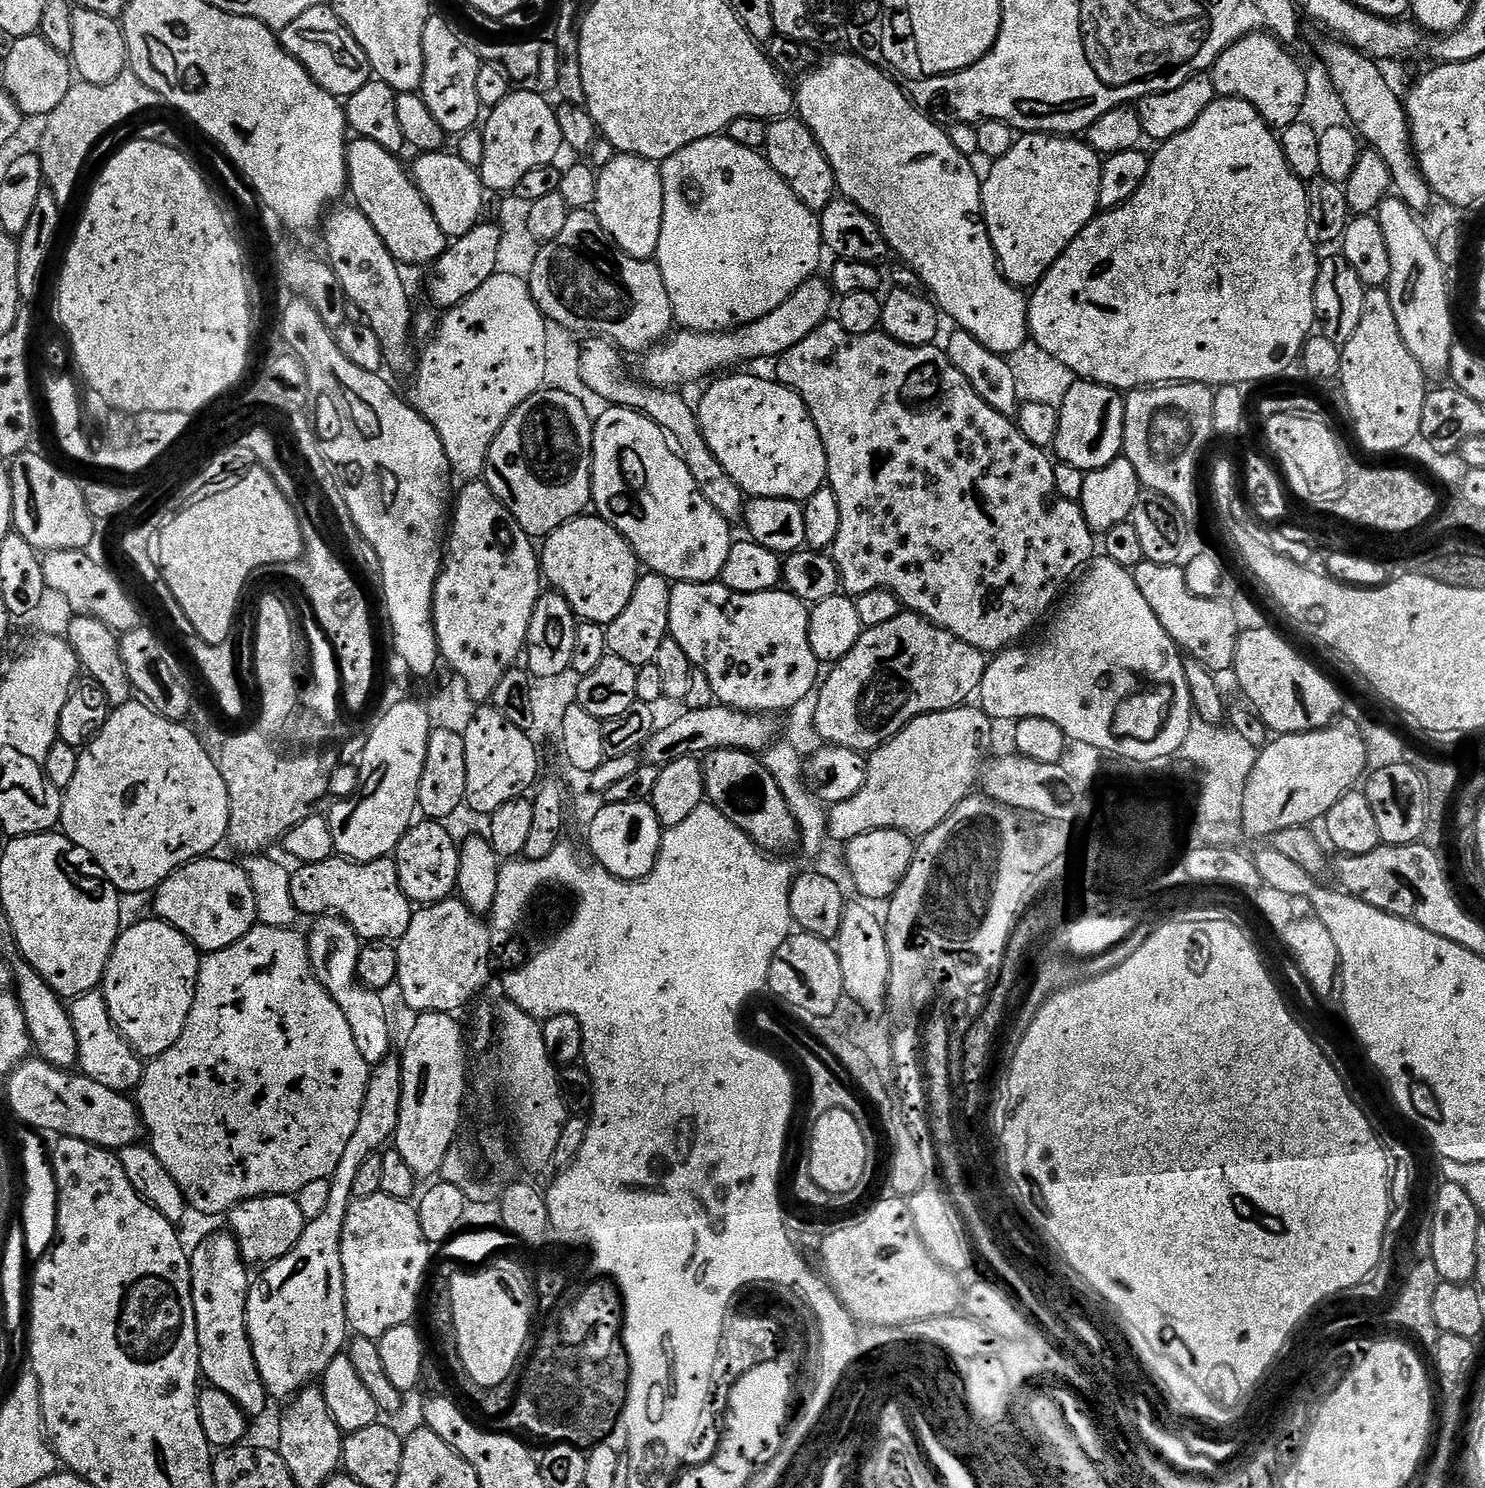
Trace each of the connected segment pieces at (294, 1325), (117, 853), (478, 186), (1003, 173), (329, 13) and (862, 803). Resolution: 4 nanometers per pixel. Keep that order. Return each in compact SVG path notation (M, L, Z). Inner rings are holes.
M388 1055L371 1072L363 1093L360 1121L344 1148L339 1149L340 1161L330 1177L332 1185L326 1207L318 1218L305 1223L296 1245L281 1260L267 1265L248 1289L248 1337L254 1350L254 1362L258 1362L258 1374L262 1374L262 1382L273 1401L291 1401L303 1388L319 1381L326 1366L345 1351L350 1339L344 1305L342 1226L346 1226L348 1207L354 1199L354 1177L366 1158L377 1155L385 1147L383 1144L395 1137L402 1102L399 1055Z
M129 702L120 708L112 708L108 713L108 720L102 726L99 734L91 742L84 745L78 758L78 771L75 772L73 780L70 781L70 786L63 789L59 823L63 835L71 838L78 846L82 846L82 850L86 850L86 854L90 854L90 858L94 858L94 862L98 862L98 866L102 866L106 878L121 894L127 894L127 892L151 893L174 870L178 870L183 864L188 864L192 860L207 857L228 839L230 798L226 790L226 782L220 773L220 765L217 761L212 760L205 748L205 741L199 740L187 728L188 726L187 723L171 720L158 714L155 708L144 702Z
M452 150L425 152L415 158L417 160L410 164L410 175L422 198L430 206L434 218L438 218L438 226L442 226L444 235L457 238L469 234L481 223L483 216L480 215L484 212L486 189L480 181L479 171L466 166L466 162L462 162L462 158L458 158Z
M1030 132L1021 135L1010 146L1010 154L991 161L988 177L980 185L982 219L988 227L990 242L996 251L1000 272L1021 290L1031 290L1048 273L1050 266L1082 234L1082 230L1098 215L1099 179L1102 178L1102 158L1080 138L1065 138L1060 134Z
M327 3L306 10L290 22L290 26L279 29L280 45L289 52L310 74L310 78L322 90L337 98L347 98L362 90L366 82L373 79L372 67L366 58L366 50L358 46L354 34L346 30L342 18Z
M961 706L914 717L897 736L886 741L881 748L876 748L867 757L868 777L858 794L846 798L846 802L831 805L827 835L831 839L833 836L840 846L867 832L887 828L907 832L913 838L924 837L969 797L975 789L972 788L975 784L977 787L986 764L984 739L991 734L992 728L993 721L976 706Z

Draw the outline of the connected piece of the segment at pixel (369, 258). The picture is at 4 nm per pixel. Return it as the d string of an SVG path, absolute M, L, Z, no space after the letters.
M355 206L335 208L327 213L322 224L324 244L328 247L326 259L332 265L349 305L355 311L357 308L364 312L363 319L374 330L374 334L378 334L384 355L384 368L397 372L400 376L411 377L418 367L418 352L417 349L412 349L412 304L408 301L408 288L400 277L401 265L392 257L390 250L386 250L386 242L378 238L378 230L370 226L370 218L366 218L366 214L362 214Z

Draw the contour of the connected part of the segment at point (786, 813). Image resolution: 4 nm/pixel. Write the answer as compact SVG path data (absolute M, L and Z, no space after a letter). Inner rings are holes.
M719 748L703 757L702 771L707 803L714 805L727 820L734 822L734 826L745 832L758 847L769 854L788 854L784 852L801 843L802 833L796 827L796 819L790 810L788 800L759 755L743 752L741 748Z

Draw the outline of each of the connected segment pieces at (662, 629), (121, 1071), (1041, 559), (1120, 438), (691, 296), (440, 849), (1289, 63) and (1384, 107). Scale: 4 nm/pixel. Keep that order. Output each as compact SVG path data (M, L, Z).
M657 572L641 575L634 586L634 594L630 594L630 602L626 602L626 610L614 618L614 622L606 625L608 634L608 650L611 655L630 662L630 666L641 668L653 663L658 654L658 646L669 639L668 623L670 622L670 596L672 584Z
M103 991L87 992L85 996L75 997L74 1023L76 1037L80 1043L81 1061L93 1060L96 1063L92 1069L87 1069L86 1075L94 1082L102 1082L102 1086L107 1088L131 1089L134 1081L144 1075L145 1065L141 1057L136 1055L136 1051L124 1041L124 1035L114 1026Z
M829 318L822 326L818 326L818 330L814 330L814 334L810 334L810 338L802 338L798 346L790 346L790 350L779 356L775 364L775 379L797 392L802 402L806 402L810 418L814 418L814 426L818 426L822 446L826 446L826 484L831 488L834 498L838 498L840 515L838 534L830 555L840 575L841 589L847 595L855 598L870 590L884 588L893 592L907 611L923 616L939 628L945 628L979 652L995 654L1023 641L1020 639L1047 614L1048 607L1063 590L1064 583L1072 575L1075 577L1093 559L1092 551L1098 548L1097 537L1086 522L1079 503L1062 498L1062 494L1056 492L1053 457L1045 449L1026 442L1009 417L990 410L990 406L986 406L986 402L974 394L974 386L970 386L970 382L966 382L966 378L954 370L943 347L907 348L880 330L852 336L840 325L839 319Z
M1077 379L1069 393L1058 405L1060 417L1054 445L1054 456L1061 464L1069 464L1086 474L1110 466L1124 451L1124 396L1117 389L1104 384L1095 384L1093 380Z
M726 134L702 138L702 142L690 142L678 154L666 158L660 164L662 174L662 186L664 187L664 217L662 218L662 234L658 238L658 250L654 257L656 265L662 270L662 282L666 282L666 294L670 294L670 306L675 323L681 329L689 332L730 332L733 328L740 328L743 324L749 324L760 320L770 310L778 310L798 286L802 286L807 280L817 275L816 267L820 264L820 252L825 251L820 218L815 212L811 212L806 205L790 190L786 178L770 166L768 157L757 149L738 146Z
M421 819L413 823L407 834L398 842L394 859L398 870L398 882L413 905L437 904L449 899L456 892L458 882L458 840L447 832L443 823Z
M1252 32L1231 44L1210 69L1217 97L1250 102L1250 106L1276 130L1297 123L1306 98L1308 73L1284 48L1287 47L1267 32Z
M1329 40L1318 50L1319 61L1323 64L1329 78L1338 92L1348 119L1359 137L1369 147L1380 154L1391 171L1392 188L1395 195L1418 216L1427 215L1434 202L1432 188L1424 180L1420 165L1415 160L1411 145L1411 128L1403 101L1400 100L1389 82L1384 78L1381 68L1371 57L1345 44L1344 41Z

